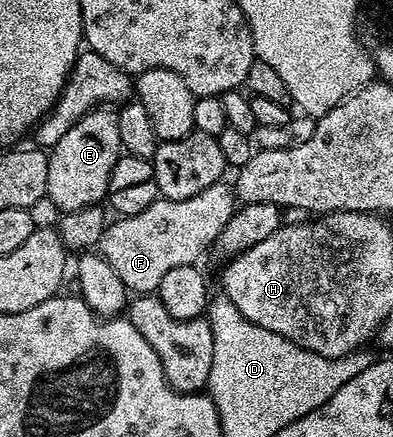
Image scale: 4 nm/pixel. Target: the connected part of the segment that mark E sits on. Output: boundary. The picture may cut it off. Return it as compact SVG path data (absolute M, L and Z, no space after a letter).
M102 106L88 112L54 148L48 149L49 169L47 170L47 190L45 194L55 202L62 212L83 210L100 205L109 195L111 170L122 156L119 142L119 122L117 112Z

